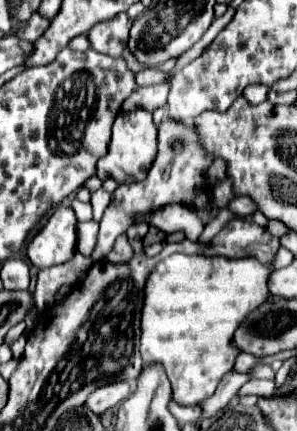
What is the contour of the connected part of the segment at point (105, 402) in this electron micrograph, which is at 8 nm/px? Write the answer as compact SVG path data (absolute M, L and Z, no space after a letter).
M118 381L112 385L104 385L100 389L96 389L96 393L92 393L86 401L86 407L90 407L94 413L102 415L104 411L112 409L116 403L120 403L122 399L130 397L132 387L128 381Z

